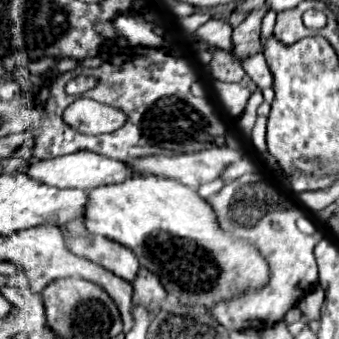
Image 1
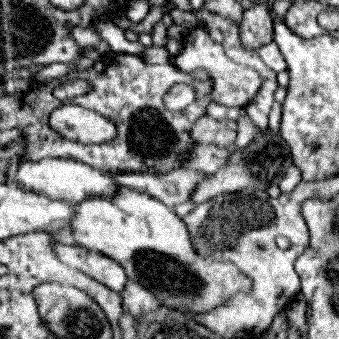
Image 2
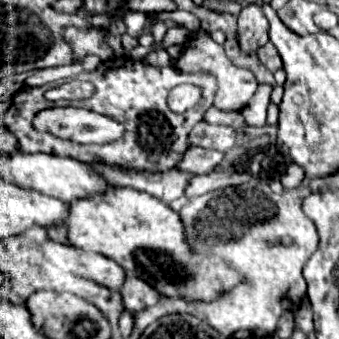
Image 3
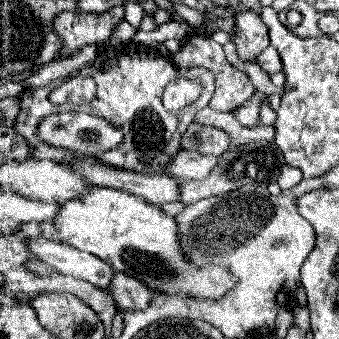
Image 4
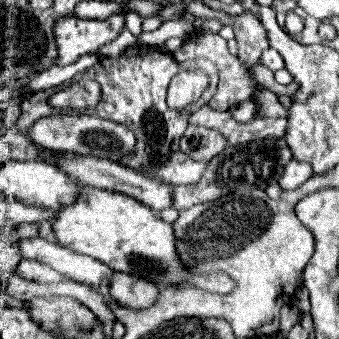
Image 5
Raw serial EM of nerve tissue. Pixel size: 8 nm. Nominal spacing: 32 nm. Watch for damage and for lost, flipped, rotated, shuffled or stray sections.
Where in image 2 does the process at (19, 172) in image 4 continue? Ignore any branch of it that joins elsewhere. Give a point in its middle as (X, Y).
(63, 180)

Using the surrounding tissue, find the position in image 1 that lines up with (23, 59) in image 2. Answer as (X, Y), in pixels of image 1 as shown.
(33, 50)

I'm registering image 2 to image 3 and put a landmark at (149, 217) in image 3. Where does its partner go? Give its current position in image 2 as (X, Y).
(151, 218)

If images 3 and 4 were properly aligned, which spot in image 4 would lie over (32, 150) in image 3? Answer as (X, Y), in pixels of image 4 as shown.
(38, 158)

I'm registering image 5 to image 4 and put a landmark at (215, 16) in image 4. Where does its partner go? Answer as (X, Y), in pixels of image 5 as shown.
(220, 10)

